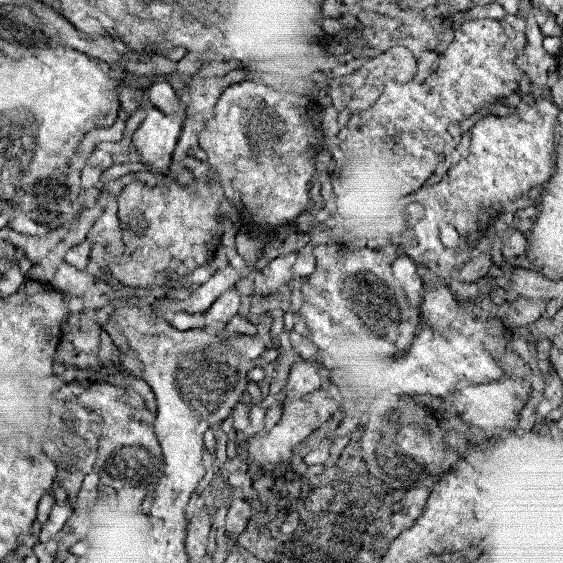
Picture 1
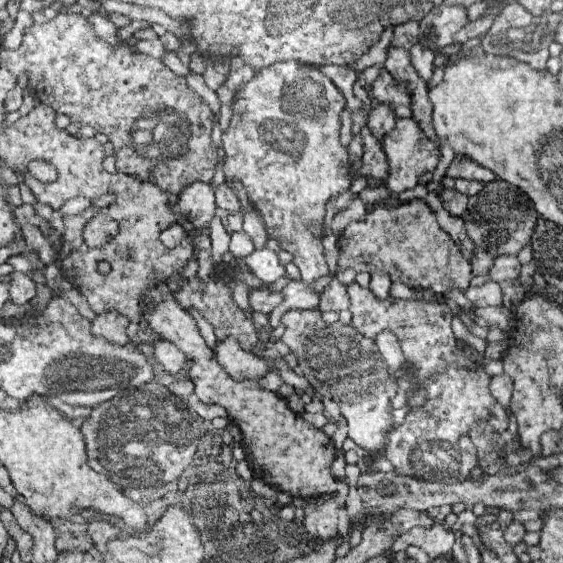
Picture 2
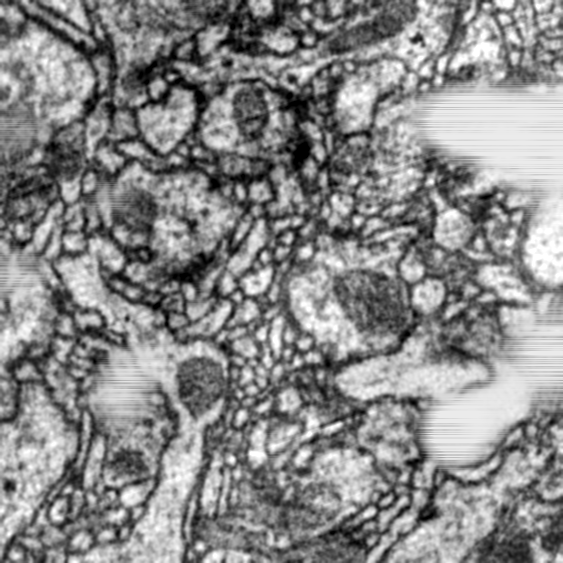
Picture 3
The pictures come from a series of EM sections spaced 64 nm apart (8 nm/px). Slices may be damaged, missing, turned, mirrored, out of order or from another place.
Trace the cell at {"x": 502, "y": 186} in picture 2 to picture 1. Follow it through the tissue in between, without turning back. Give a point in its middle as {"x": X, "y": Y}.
{"x": 46, "y": 207}

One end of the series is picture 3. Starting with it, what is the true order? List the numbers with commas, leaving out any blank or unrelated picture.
3, 1, 2

